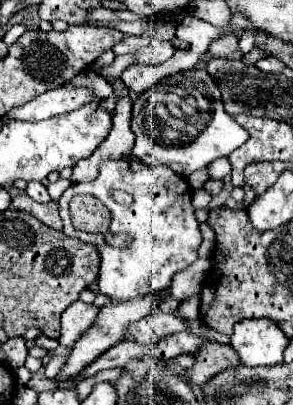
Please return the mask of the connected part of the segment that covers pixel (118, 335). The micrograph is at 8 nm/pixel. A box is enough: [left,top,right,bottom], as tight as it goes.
[53,289,169,381]

